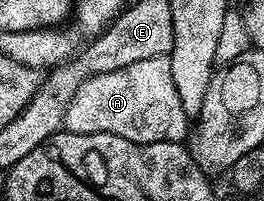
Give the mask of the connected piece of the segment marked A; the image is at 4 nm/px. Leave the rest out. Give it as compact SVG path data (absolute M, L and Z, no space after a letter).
M167 56L142 59L121 70L107 71L90 76L74 92L64 116L64 129L73 133L111 133L128 138L138 144L149 142L173 141L180 143L189 134L189 117L181 106L177 88L173 83L171 62Z

